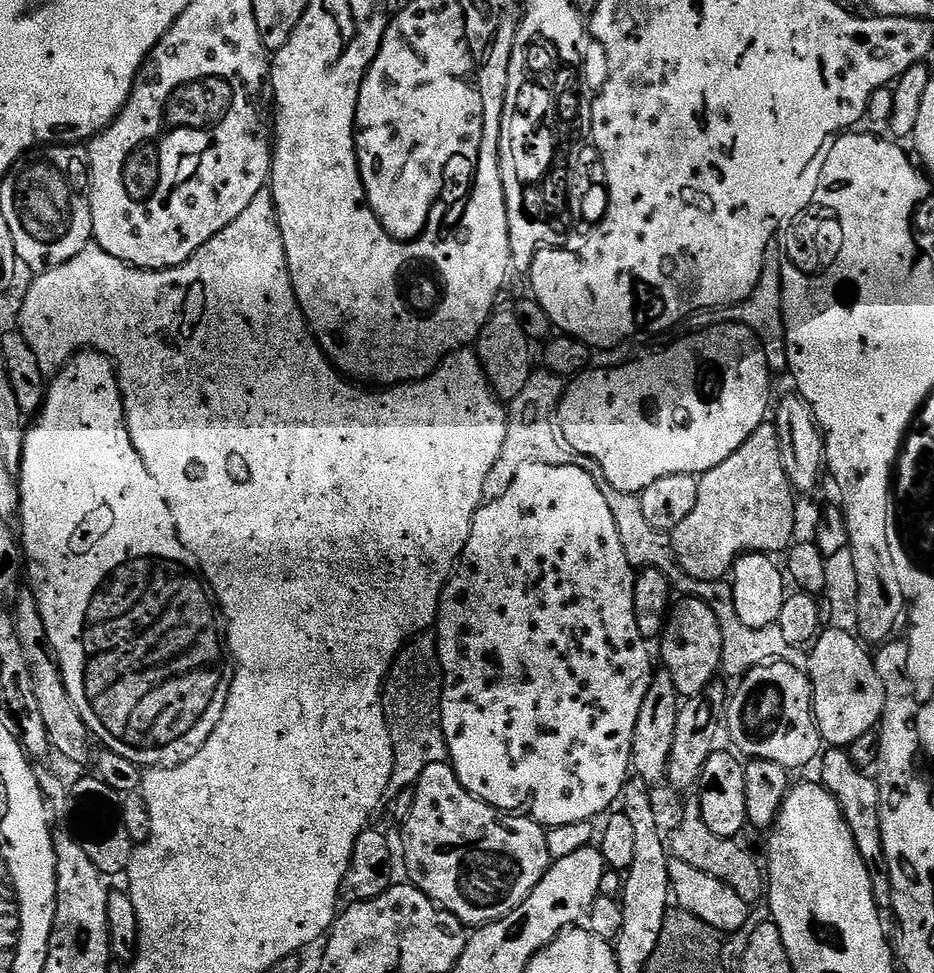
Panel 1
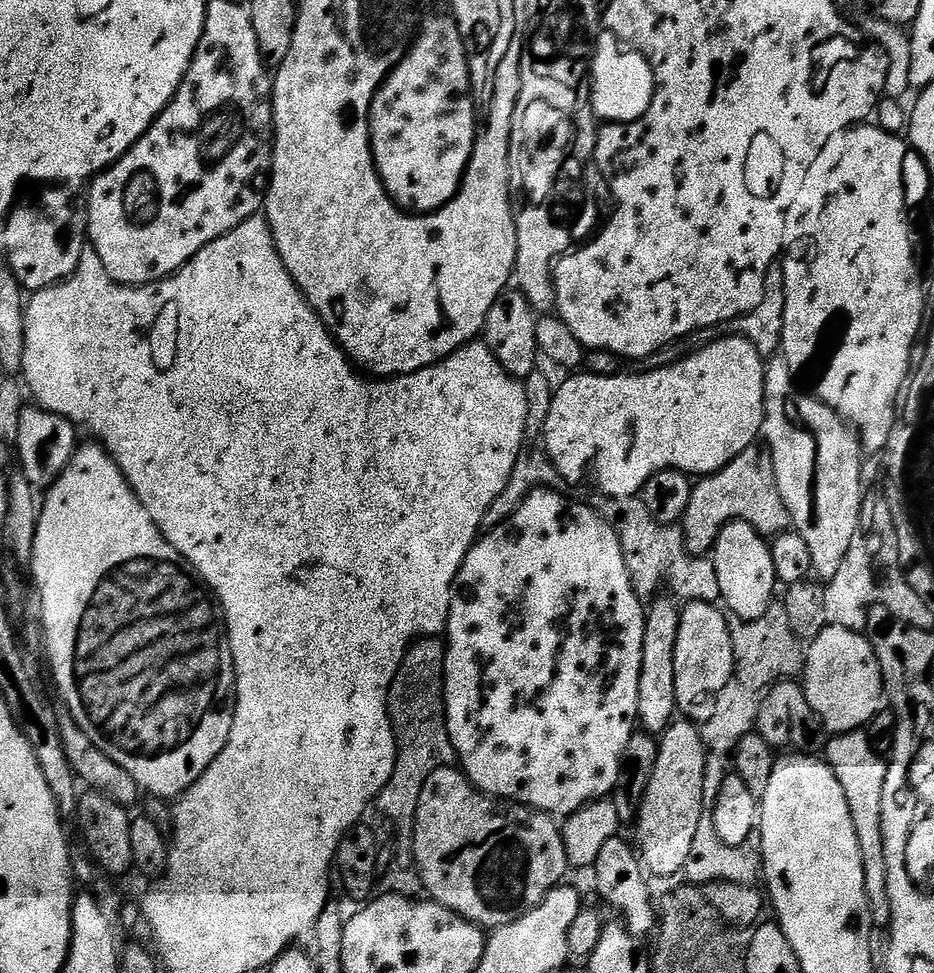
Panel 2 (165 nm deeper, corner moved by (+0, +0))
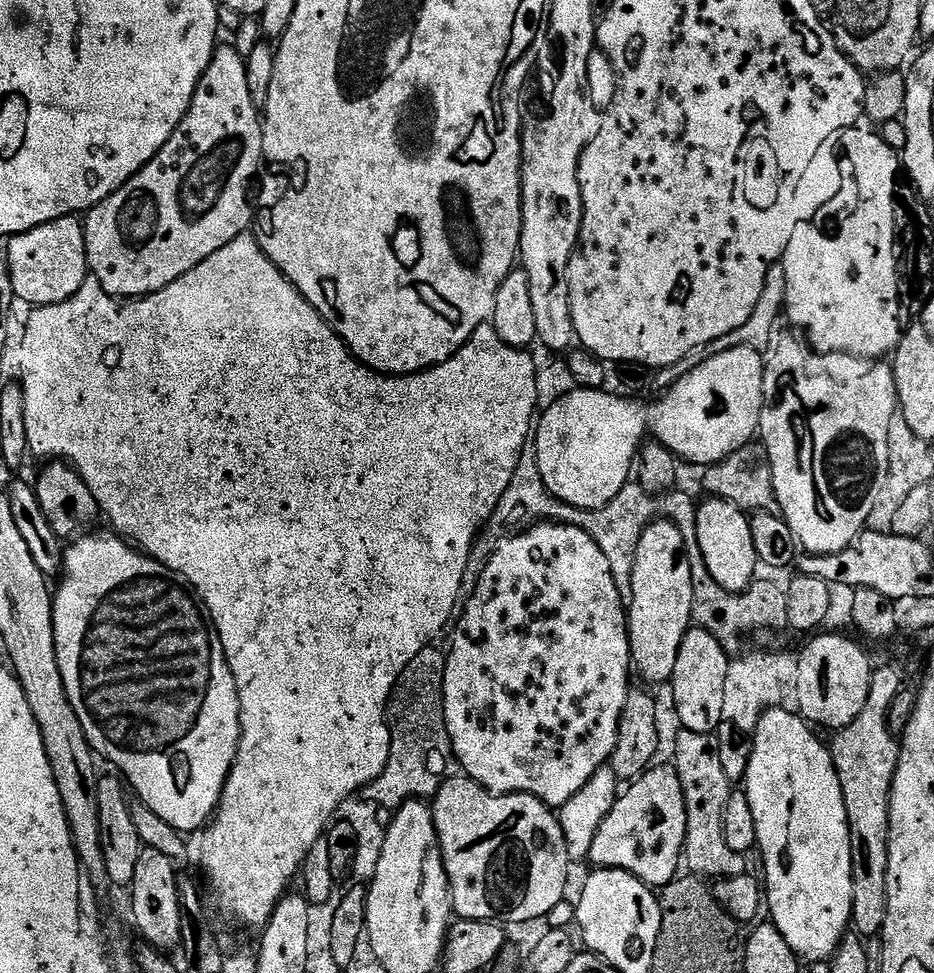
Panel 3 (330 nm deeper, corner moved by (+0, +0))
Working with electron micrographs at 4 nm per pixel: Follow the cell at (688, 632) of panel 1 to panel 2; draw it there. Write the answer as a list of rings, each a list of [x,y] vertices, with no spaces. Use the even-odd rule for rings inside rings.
[[[702,601],[685,603],[680,613],[679,630],[676,631],[674,652],[674,680],[675,700],[677,711],[696,724],[703,724],[713,714],[715,701],[713,698],[720,693],[728,683],[731,683],[735,673],[733,662],[733,644],[731,627],[726,624],[725,618],[716,610],[715,605]]]

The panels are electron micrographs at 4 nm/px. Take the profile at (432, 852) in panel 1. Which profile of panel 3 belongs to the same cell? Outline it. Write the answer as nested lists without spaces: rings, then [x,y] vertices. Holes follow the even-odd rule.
[[[466,774],[449,775],[448,779],[440,785],[430,807],[436,833],[440,839],[440,849],[444,859],[444,869],[448,875],[448,890],[452,894],[453,913],[461,920],[491,920],[493,922],[503,922],[508,924],[524,924],[527,920],[540,920],[547,912],[552,912],[564,900],[564,891],[568,888],[568,867],[570,861],[566,850],[566,838],[562,834],[560,817],[553,809],[536,796],[528,796],[525,792],[510,792],[507,794],[493,794],[487,788],[471,780]]]

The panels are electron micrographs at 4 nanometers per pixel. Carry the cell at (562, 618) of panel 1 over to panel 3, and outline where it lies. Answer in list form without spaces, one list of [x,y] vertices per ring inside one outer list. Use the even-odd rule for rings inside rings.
[[[541,522],[526,532],[503,540],[496,547],[496,552],[488,559],[478,578],[474,594],[463,608],[459,613],[460,625],[452,636],[452,649],[447,649],[446,652],[444,675],[444,717],[459,767],[471,780],[475,780],[493,794],[525,792],[528,796],[538,797],[549,808],[558,810],[570,798],[574,798],[574,794],[578,794],[582,786],[590,782],[590,778],[599,768],[605,767],[611,761],[612,752],[616,748],[622,706],[626,706],[630,691],[628,672],[630,676],[633,666],[628,641],[628,613],[618,594],[610,562],[606,562],[606,554],[602,554],[598,542],[594,542],[594,538],[586,534],[586,530],[573,524]]]

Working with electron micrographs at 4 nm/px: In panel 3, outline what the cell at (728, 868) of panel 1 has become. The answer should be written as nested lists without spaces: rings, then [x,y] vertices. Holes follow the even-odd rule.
[[[682,728],[677,736],[677,744],[674,751],[674,767],[680,775],[680,781],[684,787],[684,801],[686,802],[686,842],[684,843],[683,863],[689,873],[700,878],[723,878],[726,876],[743,876],[749,871],[748,864],[741,853],[730,850],[726,846],[726,834],[724,833],[724,815],[726,814],[726,802],[732,797],[734,791],[733,781],[726,778],[722,771],[722,761],[718,751],[718,738],[713,733],[694,733],[692,730]]]

